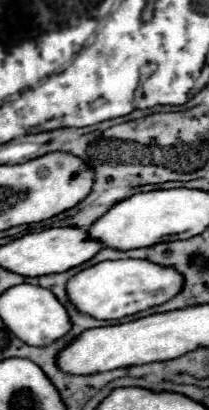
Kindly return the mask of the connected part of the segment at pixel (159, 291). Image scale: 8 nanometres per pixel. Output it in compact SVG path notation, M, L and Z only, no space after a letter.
M139 258L99 262L75 274L67 284L69 298L77 306L77 310L97 320L121 320L123 316L131 316L141 310L159 306L175 298L181 292L181 288L183 288L183 276L175 268L159 266Z

